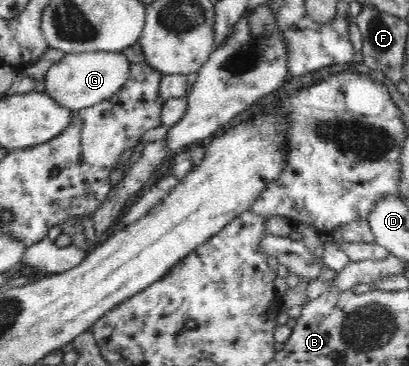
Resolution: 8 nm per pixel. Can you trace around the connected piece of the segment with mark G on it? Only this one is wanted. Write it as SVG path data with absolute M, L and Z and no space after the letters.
M122 51L66 53L58 64L48 70L44 80L44 92L64 108L73 111L90 108L112 98L126 84L126 80L130 79L130 68L130 60Z

